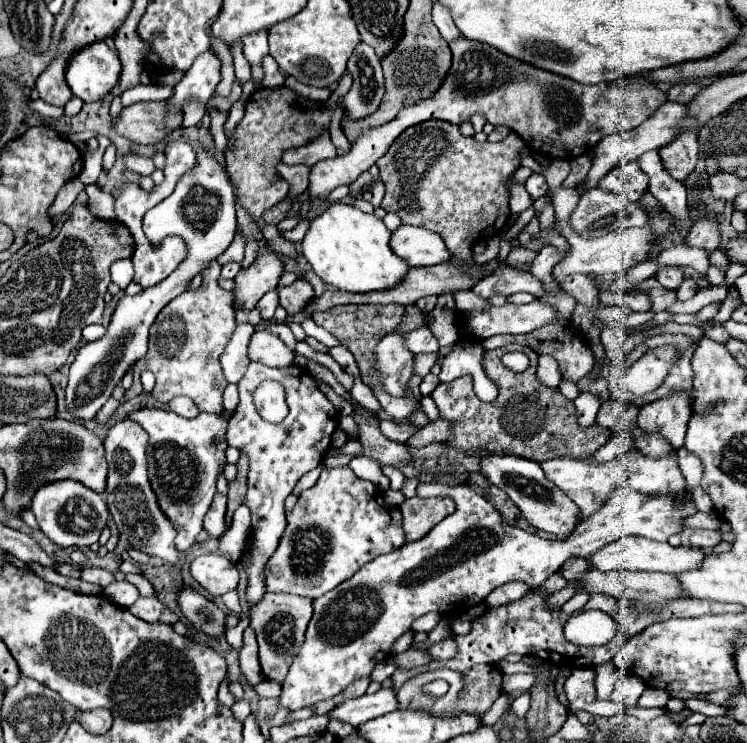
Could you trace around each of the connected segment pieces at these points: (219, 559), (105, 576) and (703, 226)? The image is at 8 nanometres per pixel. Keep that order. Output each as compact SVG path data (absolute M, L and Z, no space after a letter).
M198 555L190 563L190 573L210 595L224 595L238 585L238 569L224 555Z
M82 567L82 579L90 583L98 583L100 587L108 587L110 583L114 583L114 575L100 567Z
M706 215L696 221L688 235L688 245L704 247L708 251L720 245L720 221L716 219L716 215Z

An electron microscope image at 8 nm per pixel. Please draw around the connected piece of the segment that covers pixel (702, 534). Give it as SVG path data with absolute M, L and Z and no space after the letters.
M696 529L696 531L692 533L690 545L692 545L692 547L698 547L698 549L704 549L704 551L710 551L710 549L712 549L712 547L716 547L720 541L722 541L722 537L720 537L720 533L718 533L718 531Z

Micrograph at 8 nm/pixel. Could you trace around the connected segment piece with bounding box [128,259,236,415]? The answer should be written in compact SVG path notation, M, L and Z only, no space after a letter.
M212 259L200 275L202 285L196 291L184 291L184 295L172 299L152 323L148 353L134 365L134 383L128 389L128 399L140 395L140 373L148 369L156 375L152 395L160 403L168 403L174 397L186 395L200 407L200 411L216 415L222 413L222 393L228 381L224 379L218 357L226 349L236 327L236 307L234 295L218 285L220 265L216 259Z

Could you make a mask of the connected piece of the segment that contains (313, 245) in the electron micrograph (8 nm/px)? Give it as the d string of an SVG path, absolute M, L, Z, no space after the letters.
M336 201L310 221L310 229L302 239L302 255L314 273L336 289L350 293L392 289L410 267L388 247L390 233L392 231L374 213L364 213L356 205Z

